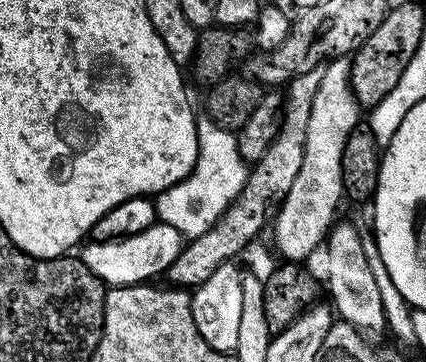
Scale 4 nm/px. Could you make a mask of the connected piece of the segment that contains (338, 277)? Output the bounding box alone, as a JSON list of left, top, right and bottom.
[325,221,386,331]

